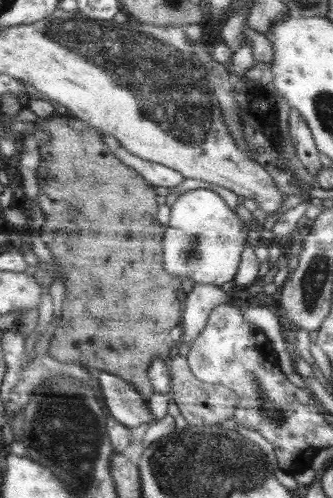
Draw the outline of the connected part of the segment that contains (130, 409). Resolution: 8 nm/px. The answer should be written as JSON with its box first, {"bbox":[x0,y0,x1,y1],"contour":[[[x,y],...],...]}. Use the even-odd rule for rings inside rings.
{"bbox":[97,372,152,428],"contour":[[[101,372],[97,379],[111,417],[130,428],[149,421],[152,414],[149,402],[143,399],[129,381],[109,372]]]}

